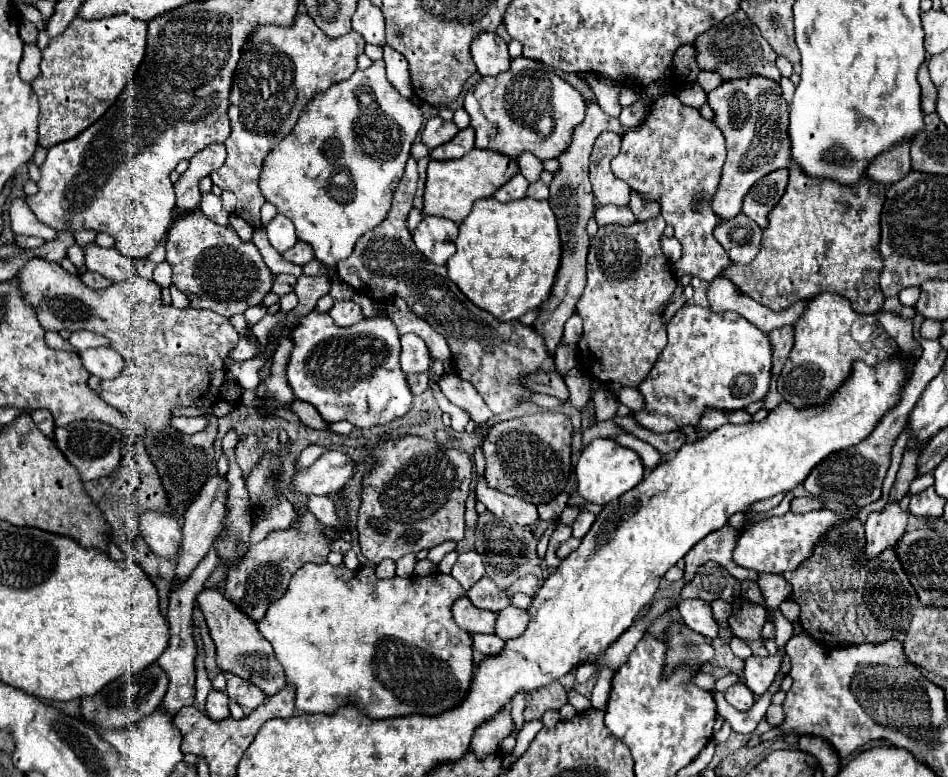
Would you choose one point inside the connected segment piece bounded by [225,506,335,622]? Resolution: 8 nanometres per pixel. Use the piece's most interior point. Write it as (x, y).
(262, 576)

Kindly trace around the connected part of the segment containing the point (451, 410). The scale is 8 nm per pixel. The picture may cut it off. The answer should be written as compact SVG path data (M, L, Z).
M429 382L429 388L433 390L435 399L437 404L439 404L440 409L442 412L449 415L451 419L451 428L455 432L463 432L470 420L470 415L465 412L463 409L452 405L443 395L441 392L439 385L437 382Z

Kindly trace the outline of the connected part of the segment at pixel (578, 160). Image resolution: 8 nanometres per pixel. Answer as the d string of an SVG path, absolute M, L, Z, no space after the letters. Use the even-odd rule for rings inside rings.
M587 100L585 120L573 128L571 144L557 158L559 170L553 172L553 180L549 184L549 190L551 190L549 204L551 204L551 208L557 216L557 224L559 224L559 234L563 240L563 260L561 260L559 276L555 280L555 288L553 288L547 304L543 304L541 316L535 320L533 326L537 332L543 334L543 338L547 340L547 348L551 348L551 352L555 350L557 342L563 338L563 324L573 314L575 304L585 288L585 264L587 264L587 252L589 252L589 236L587 236L585 228L587 228L587 222L595 210L593 192L591 192L591 184L589 184L589 156L591 156L591 148L593 148L595 138L605 130L613 130L613 132L621 134L619 120L607 116L597 106L597 102Z

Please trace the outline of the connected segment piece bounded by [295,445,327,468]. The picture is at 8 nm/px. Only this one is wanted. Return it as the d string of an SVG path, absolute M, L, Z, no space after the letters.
M310 445L305 448L297 459L295 468L305 468L312 465L327 449L320 445Z

